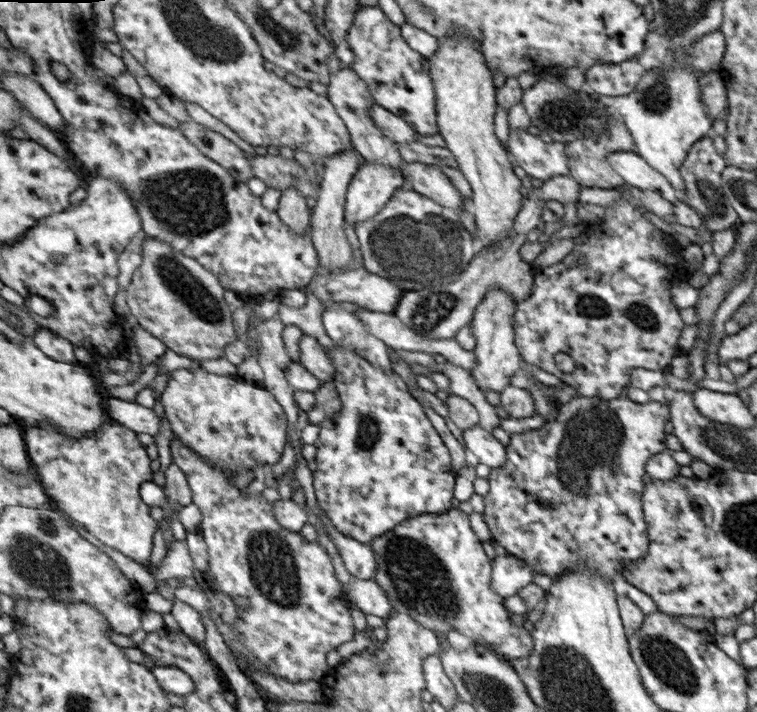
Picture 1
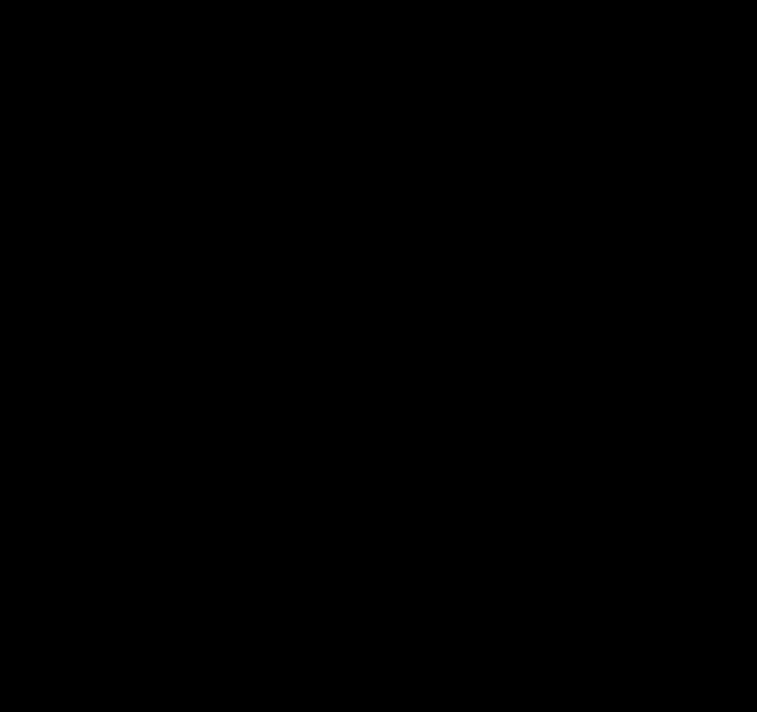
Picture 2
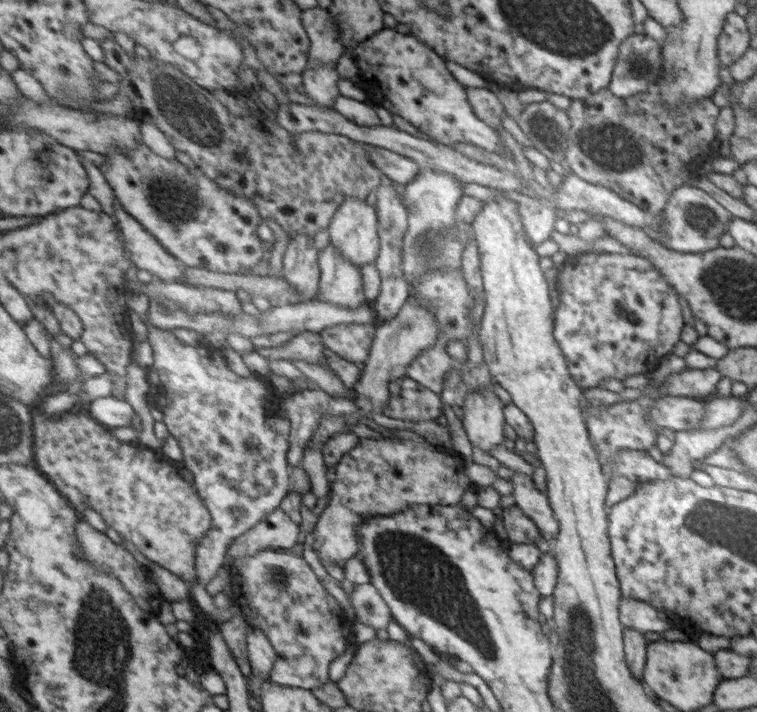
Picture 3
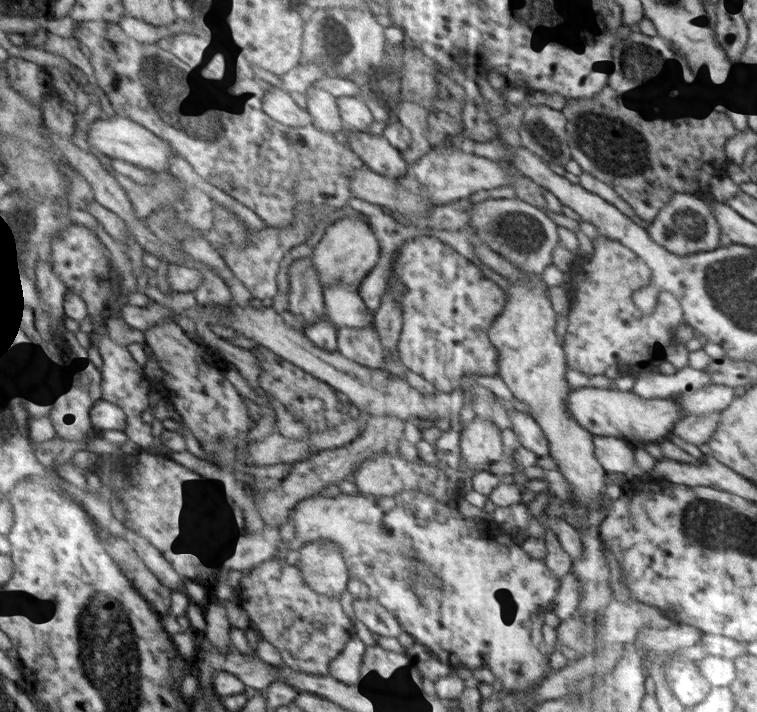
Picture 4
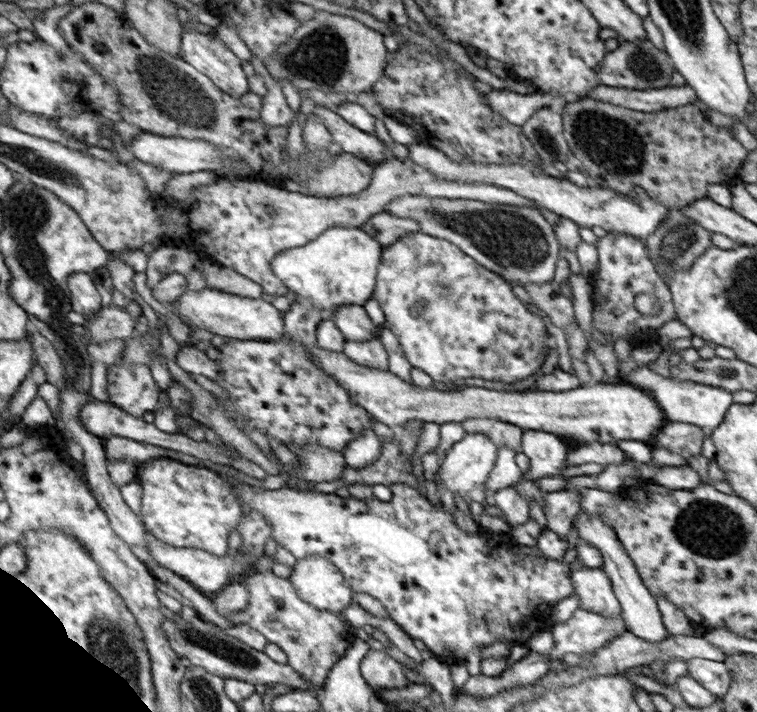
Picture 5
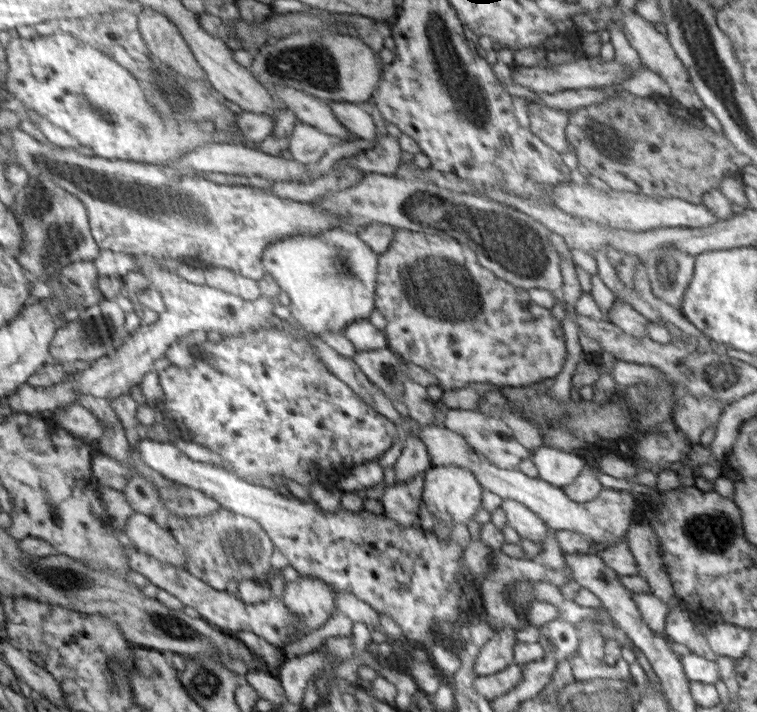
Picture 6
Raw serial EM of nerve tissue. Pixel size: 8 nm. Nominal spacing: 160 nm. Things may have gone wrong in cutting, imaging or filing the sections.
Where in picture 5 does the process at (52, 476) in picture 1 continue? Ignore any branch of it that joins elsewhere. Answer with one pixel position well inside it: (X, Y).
(188, 507)

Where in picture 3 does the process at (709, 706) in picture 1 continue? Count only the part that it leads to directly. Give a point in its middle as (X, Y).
(680, 674)

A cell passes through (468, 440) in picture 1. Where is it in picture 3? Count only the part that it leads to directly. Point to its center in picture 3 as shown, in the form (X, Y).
(536, 506)

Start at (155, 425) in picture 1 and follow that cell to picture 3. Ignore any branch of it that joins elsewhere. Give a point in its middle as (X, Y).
(117, 414)

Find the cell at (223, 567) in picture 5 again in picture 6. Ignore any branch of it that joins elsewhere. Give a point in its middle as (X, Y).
(147, 536)

